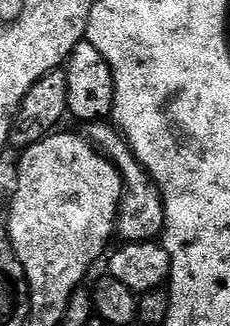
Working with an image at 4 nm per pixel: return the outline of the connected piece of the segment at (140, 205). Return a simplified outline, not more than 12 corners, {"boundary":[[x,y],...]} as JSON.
{"boundary":[[112,122],[90,139],[120,171],[115,235],[152,242],[164,230],[160,188]]}

